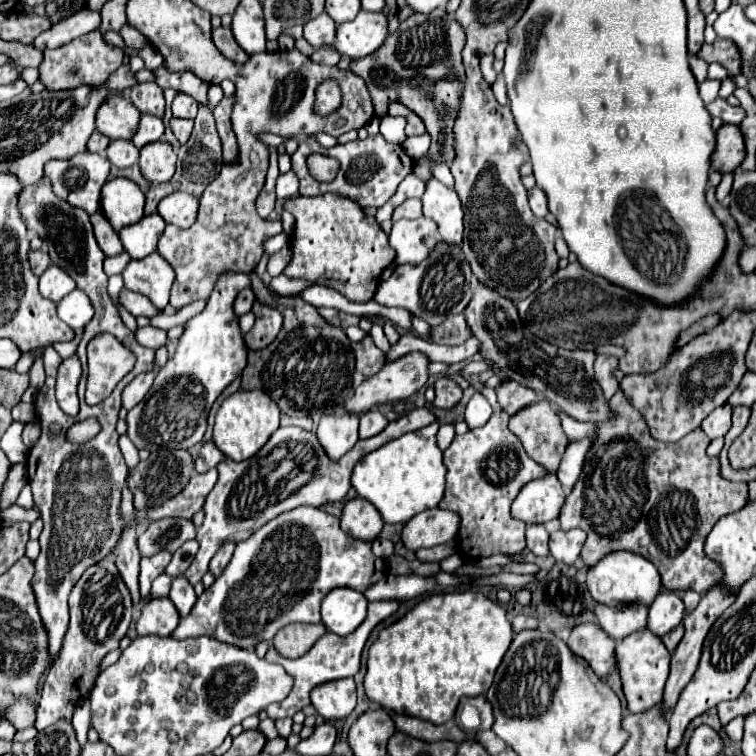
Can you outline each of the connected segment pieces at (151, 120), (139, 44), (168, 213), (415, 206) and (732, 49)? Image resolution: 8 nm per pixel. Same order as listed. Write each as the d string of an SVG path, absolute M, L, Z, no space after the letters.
M142 115L140 125L138 125L138 131L132 137L132 143L140 149L146 143L158 141L162 135L164 135L164 123L162 123L162 119L160 117L154 117L154 115Z
M124 25L122 31L120 31L120 35L122 35L122 39L124 39L124 43L126 43L128 47L142 49L142 47L148 47L148 45L150 45L148 37L144 37L144 35L142 35L136 27L132 27L132 25Z
M170 193L158 203L158 213L166 223L190 227L196 221L198 205L198 197L192 197L190 193Z
M408 199L404 201L392 215L392 221L398 219L416 219L422 215L422 201L420 199Z
M718 39L716 43L708 45L704 43L700 53L698 53L700 59L704 59L706 63L720 63L728 69L728 73L732 75L740 75L742 73L742 57L740 57L740 51L738 47L734 45L734 41L730 39Z

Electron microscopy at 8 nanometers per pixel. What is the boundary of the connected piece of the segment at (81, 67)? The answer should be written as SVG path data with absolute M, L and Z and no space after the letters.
M90 31L58 49L46 49L44 61L40 65L40 81L46 83L48 89L74 89L84 83L100 87L106 83L108 75L122 65L122 59L124 53L118 53L118 49L108 45L98 31Z

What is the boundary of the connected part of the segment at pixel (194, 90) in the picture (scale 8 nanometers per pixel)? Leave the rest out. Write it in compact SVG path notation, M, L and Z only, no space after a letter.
M156 69L156 83L162 85L162 89L176 89L176 91L182 91L182 93L188 93L192 95L196 101L200 103L208 103L206 101L206 91L208 91L208 85L206 81L198 79L194 73L190 71L182 71L182 73L170 73L166 69Z

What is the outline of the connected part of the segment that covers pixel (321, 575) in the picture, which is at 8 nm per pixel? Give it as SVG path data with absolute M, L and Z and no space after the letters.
M296 507L296 509L292 509L292 511L286 511L286 513L278 515L278 517L272 519L272 521L268 521L266 525L262 525L260 529L256 529L248 539L244 539L244 541L240 541L240 543L236 545L236 551L234 551L232 559L230 559L230 563L226 565L226 569L222 571L222 575L216 577L214 585L212 585L210 589L206 589L206 591L198 597L194 609L190 611L188 617L184 617L184 619L180 621L180 625L178 625L176 631L172 633L172 637L186 639L186 637L198 637L198 633L206 633L208 637L214 637L214 639L218 639L218 641L226 641L226 643L230 643L230 645L238 645L238 647L244 647L244 649L254 649L256 643L260 643L260 641L272 641L272 637L276 635L276 631L282 629L284 625L290 625L290 623L320 623L320 613L318 613L320 603L322 603L322 599L324 599L332 589L336 589L336 587L350 587L350 589L356 589L356 591L366 591L372 583L376 583L378 577L380 577L380 573L378 573L378 569L376 569L376 557L374 557L374 553L372 553L372 543L370 543L370 541L362 541L362 539L354 539L354 537L346 535L346 533L340 529L338 519L336 519L334 515L322 511L322 509L316 509L316 507Z

